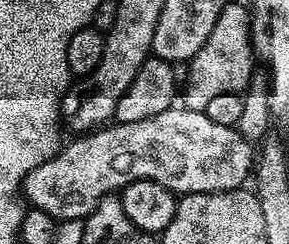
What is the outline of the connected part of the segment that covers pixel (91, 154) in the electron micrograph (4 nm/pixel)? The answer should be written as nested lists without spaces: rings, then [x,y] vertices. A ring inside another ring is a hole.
[[[171,108],[160,112],[160,116],[152,116],[148,120],[140,120],[139,122],[121,122],[119,124],[113,124],[108,130],[102,130],[106,128],[98,128],[93,132],[83,133],[74,143],[65,145],[62,150],[59,151],[57,157],[51,158],[49,161],[40,165],[27,176],[24,183],[24,194],[26,190],[25,197],[28,199],[30,197],[29,205],[31,207],[43,210],[46,214],[52,215],[55,220],[69,220],[72,218],[85,219],[86,215],[90,214],[95,208],[96,204],[104,195],[112,194],[121,191],[123,188],[130,185],[132,182],[140,182],[144,178],[153,178],[158,181],[162,186],[168,187],[169,190],[174,191],[177,186],[190,186],[192,187],[192,194],[215,194],[218,190],[237,190],[243,185],[242,182],[245,179],[251,177],[252,172],[246,168],[246,162],[251,165],[255,165],[256,162],[256,150],[255,147],[251,147],[246,150],[246,146],[251,142],[245,137],[237,128],[232,126],[227,126],[226,129],[222,130],[224,124],[215,124],[212,120],[199,120],[199,122],[190,122],[191,115],[187,113],[185,109],[182,108]]]

